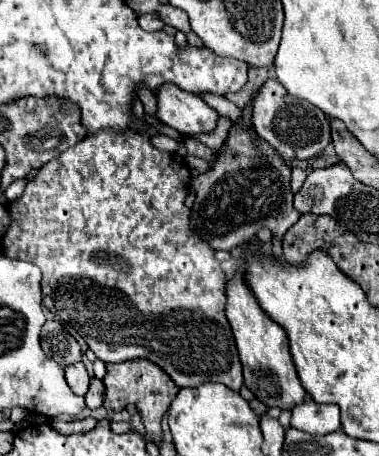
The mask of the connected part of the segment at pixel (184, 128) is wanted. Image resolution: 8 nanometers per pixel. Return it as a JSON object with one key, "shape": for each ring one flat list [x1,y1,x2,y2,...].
{"shape":[[163,85,157,93,157,117,177,129,183,137,211,133,217,127,217,111,201,97,185,93,175,85]]}

